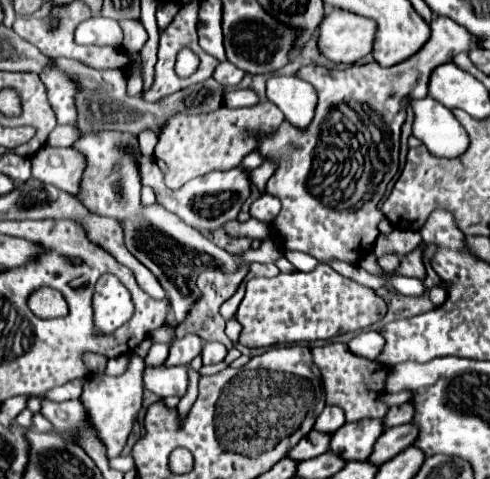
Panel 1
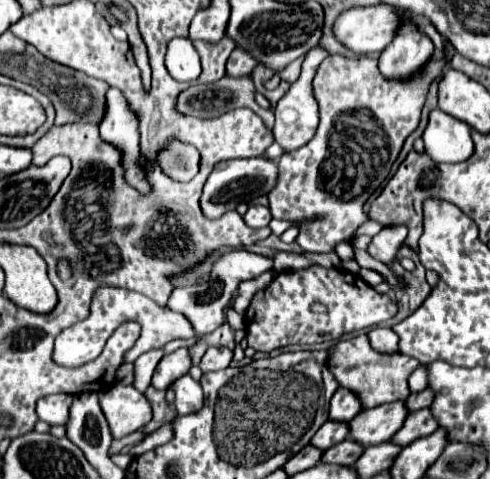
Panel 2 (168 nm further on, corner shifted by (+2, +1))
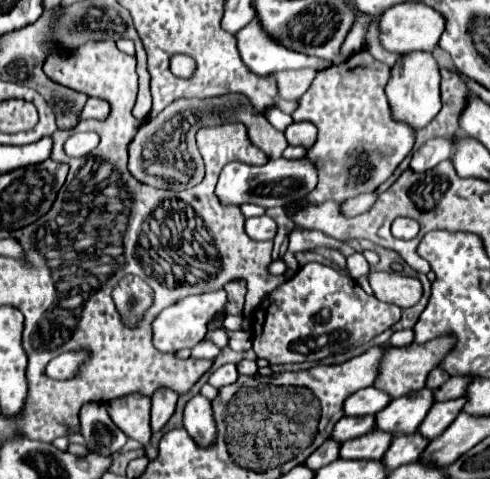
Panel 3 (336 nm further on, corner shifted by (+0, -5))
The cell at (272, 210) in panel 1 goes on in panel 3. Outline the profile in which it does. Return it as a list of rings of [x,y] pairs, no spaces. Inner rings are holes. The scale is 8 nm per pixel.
[[[258,216],[246,220],[246,234],[252,240],[272,240],[276,234],[276,222],[270,216]]]

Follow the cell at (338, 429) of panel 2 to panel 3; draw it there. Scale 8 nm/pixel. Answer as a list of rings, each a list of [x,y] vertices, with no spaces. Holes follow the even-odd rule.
[[[358,416],[358,418],[340,418],[332,430],[332,440],[346,442],[352,438],[358,438],[362,434],[368,434],[374,426],[374,416]]]

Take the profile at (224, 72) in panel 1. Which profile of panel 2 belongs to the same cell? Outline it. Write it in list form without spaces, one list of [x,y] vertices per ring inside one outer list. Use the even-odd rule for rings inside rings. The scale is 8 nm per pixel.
[[[236,48],[230,54],[230,60],[226,64],[226,70],[230,76],[242,76],[242,74],[250,74],[254,68],[258,66],[258,60],[244,48]]]

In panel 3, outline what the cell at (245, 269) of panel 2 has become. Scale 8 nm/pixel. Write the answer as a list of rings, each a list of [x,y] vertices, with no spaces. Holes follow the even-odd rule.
[[[218,312],[216,316],[214,316],[214,324],[216,324],[216,328],[220,328],[220,330],[224,330],[226,334],[228,334],[228,346],[234,350],[234,352],[244,352],[244,350],[248,350],[248,348],[252,348],[252,336],[250,336],[250,332],[232,332],[232,330],[228,330],[226,326],[224,326],[224,312]]]

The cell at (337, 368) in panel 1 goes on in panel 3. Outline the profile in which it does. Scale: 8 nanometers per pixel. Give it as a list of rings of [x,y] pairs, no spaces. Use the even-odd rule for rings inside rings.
[[[450,336],[446,338],[438,338],[438,340],[432,340],[428,344],[410,344],[410,346],[404,346],[404,348],[384,348],[384,354],[380,358],[380,366],[378,366],[378,378],[374,382],[374,388],[380,388],[382,392],[388,392],[388,396],[394,400],[394,398],[400,398],[400,396],[406,396],[408,392],[416,392],[420,388],[424,388],[424,382],[426,382],[426,376],[430,370],[436,368],[436,364],[440,362],[440,358],[450,352],[450,348],[454,346],[454,340]]]

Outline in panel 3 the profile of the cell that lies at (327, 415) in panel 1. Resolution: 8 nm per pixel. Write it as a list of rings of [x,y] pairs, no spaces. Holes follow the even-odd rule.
[[[364,388],[354,392],[344,400],[344,414],[346,416],[366,416],[376,414],[388,404],[388,394],[380,392],[378,388]]]

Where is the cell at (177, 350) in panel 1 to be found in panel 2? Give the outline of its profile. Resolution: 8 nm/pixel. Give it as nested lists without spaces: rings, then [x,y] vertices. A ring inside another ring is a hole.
[[[178,348],[176,352],[166,354],[156,366],[156,372],[152,376],[152,386],[156,390],[168,390],[172,382],[176,382],[182,374],[188,374],[190,366],[192,366],[190,352],[186,348]]]

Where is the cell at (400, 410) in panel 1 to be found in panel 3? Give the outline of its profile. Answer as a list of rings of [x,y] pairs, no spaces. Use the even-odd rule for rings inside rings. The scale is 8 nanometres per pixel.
[[[452,376],[452,378],[448,378],[448,382],[442,388],[434,390],[434,402],[444,402],[444,400],[454,400],[454,398],[464,396],[470,378],[472,376]]]

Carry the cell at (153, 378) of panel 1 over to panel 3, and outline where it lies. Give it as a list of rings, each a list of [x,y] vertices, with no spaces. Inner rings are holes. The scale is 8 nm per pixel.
[[[198,394],[186,402],[184,428],[202,446],[206,446],[214,440],[216,424],[212,418],[212,406],[210,406],[210,400],[204,400],[202,394]]]

